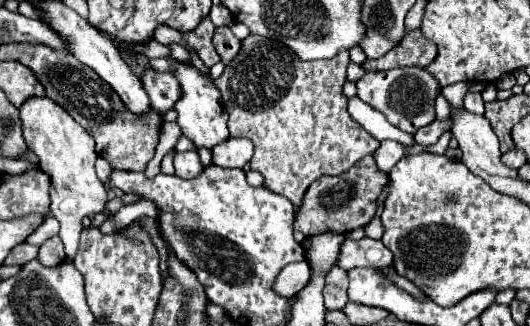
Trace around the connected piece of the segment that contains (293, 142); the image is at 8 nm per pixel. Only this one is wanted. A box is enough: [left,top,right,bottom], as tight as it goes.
[214,34,380,212]

